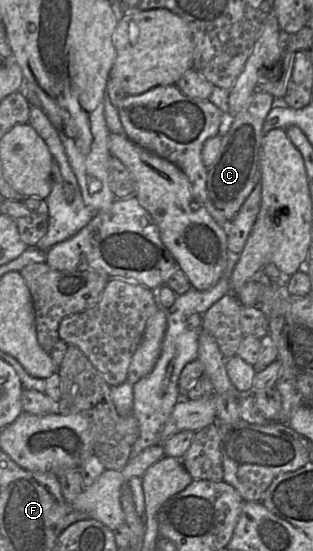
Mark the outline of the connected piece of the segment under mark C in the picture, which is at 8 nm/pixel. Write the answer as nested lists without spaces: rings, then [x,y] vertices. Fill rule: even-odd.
[[[254,92],[245,107],[233,117],[228,131],[208,138],[202,147],[201,158],[208,168],[206,187],[209,199],[231,221],[255,185],[260,182],[261,141],[263,124],[272,109],[274,97],[266,92]]]

